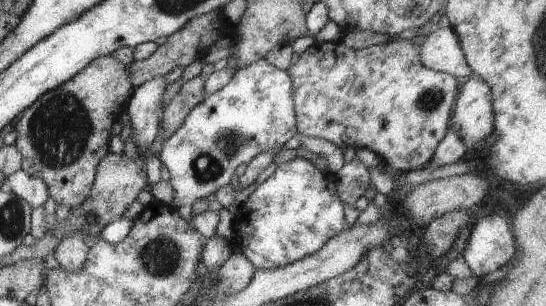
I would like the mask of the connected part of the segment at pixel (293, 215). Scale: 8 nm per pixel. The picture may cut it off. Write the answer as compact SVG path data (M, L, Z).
M294 158L286 164L280 164L274 174L262 182L248 196L232 224L236 235L235 246L252 262L255 269L276 269L297 262L317 252L334 236L340 235L346 228L343 203L335 190L336 178L330 172L324 174L314 164L302 158Z

